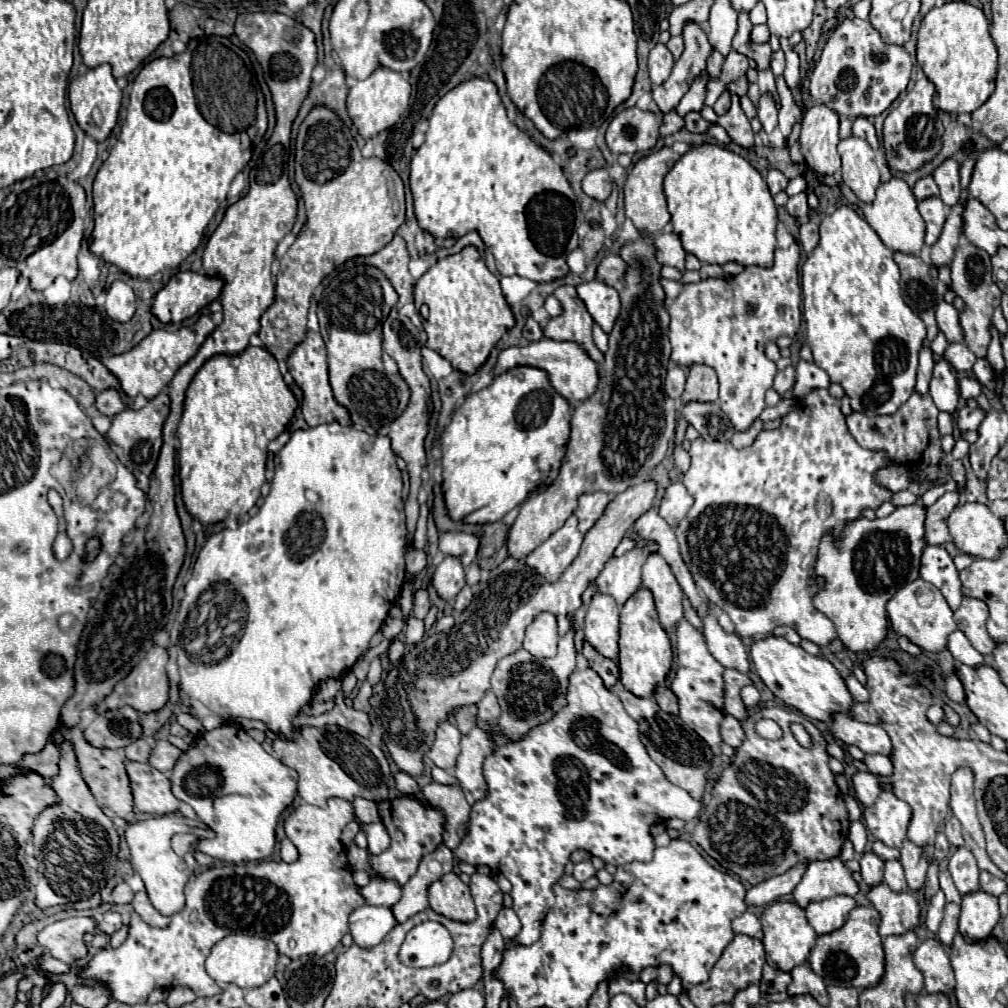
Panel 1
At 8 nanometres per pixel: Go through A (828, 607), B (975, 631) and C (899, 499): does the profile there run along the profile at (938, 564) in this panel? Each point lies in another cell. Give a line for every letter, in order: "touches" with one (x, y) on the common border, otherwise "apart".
A: touches (919, 560)
B: touches (959, 605)
C: apart

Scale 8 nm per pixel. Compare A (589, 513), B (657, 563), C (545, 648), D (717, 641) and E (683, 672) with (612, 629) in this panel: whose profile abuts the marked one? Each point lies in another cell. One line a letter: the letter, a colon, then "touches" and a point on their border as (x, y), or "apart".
A: apart
B: apart
C: apart
D: apart
E: apart

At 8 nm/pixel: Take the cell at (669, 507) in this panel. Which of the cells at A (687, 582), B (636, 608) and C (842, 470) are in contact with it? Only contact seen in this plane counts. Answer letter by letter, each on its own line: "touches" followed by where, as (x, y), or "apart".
A: touches (664, 520)
B: apart
C: touches (690, 506)

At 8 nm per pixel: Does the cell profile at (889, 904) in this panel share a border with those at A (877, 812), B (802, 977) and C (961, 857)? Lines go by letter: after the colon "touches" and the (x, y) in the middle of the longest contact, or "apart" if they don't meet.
A: apart
B: apart
C: apart

